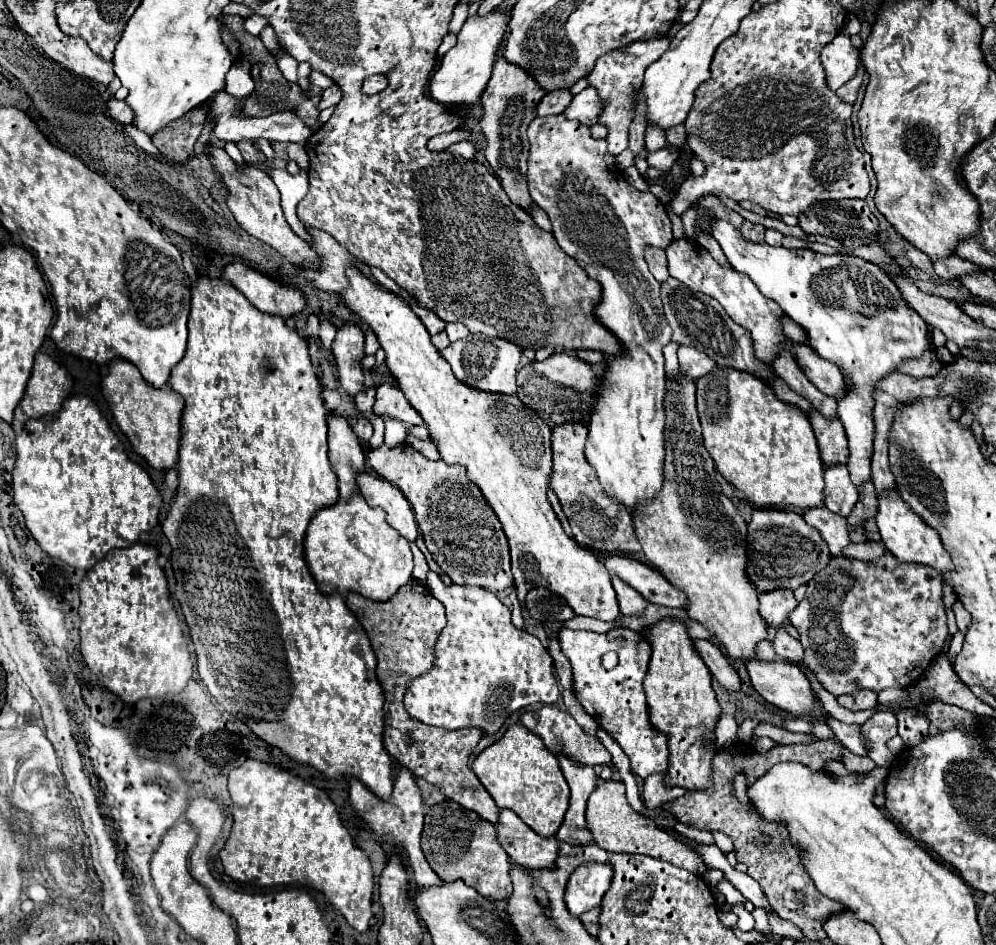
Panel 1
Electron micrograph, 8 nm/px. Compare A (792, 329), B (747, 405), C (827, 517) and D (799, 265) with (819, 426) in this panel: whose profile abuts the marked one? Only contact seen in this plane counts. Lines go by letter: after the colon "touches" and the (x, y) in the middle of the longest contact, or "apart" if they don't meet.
A: apart
B: touches (816, 442)
C: apart
D: touches (847, 439)

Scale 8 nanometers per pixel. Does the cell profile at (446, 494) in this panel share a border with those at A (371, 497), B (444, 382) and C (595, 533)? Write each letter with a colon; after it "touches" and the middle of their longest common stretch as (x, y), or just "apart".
A: touches (402, 493)
B: touches (490, 507)
C: apart

